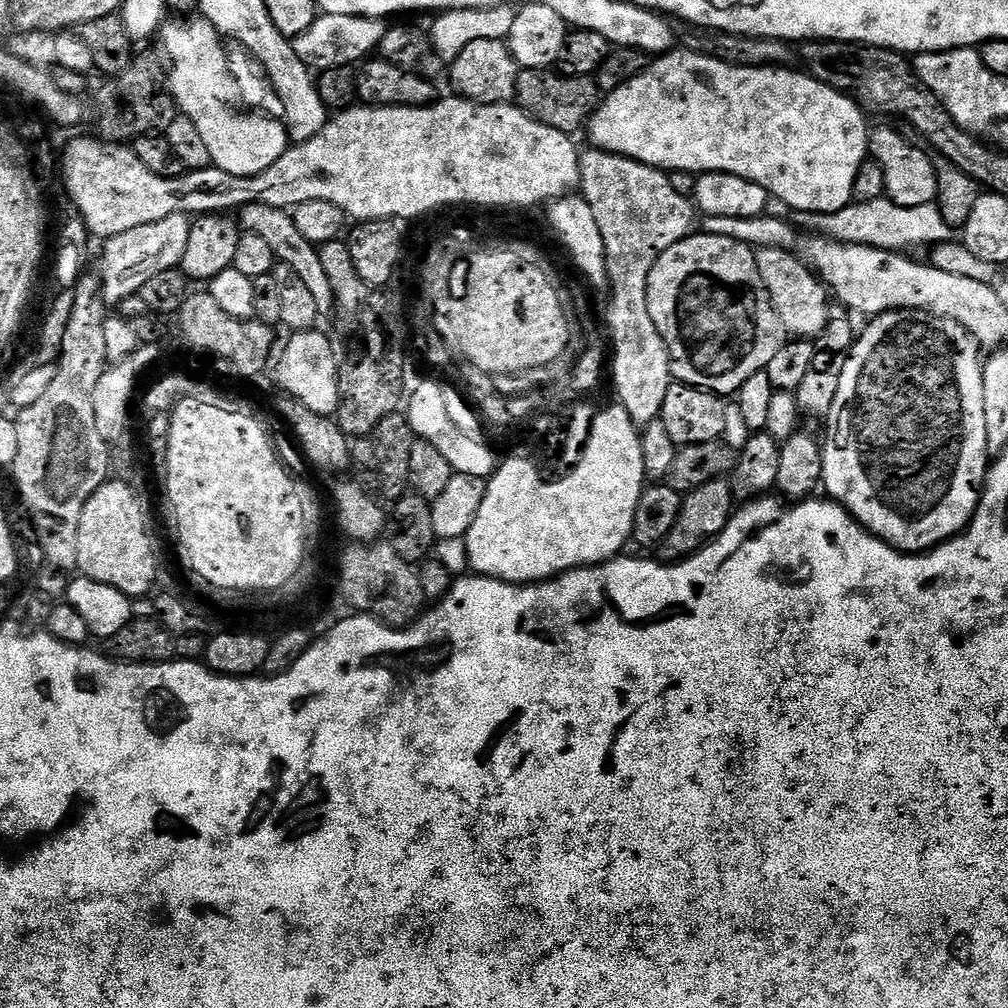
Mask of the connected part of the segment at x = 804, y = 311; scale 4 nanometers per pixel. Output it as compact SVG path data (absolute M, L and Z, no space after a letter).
M756 248L758 270L782 318L785 333L792 338L812 340L823 337L828 321L831 320L832 310L828 306L830 292L824 281L803 259L800 261L796 254L787 248Z

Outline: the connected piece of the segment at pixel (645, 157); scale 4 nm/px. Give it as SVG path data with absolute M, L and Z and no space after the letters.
M673 50L667 55L661 55L649 63L647 69L623 84L621 88L615 88L607 93L606 99L601 103L590 121L592 128L592 140L597 149L612 152L615 156L628 156L631 160L637 160L643 164L649 164L651 168L661 169L669 174L675 172L729 172L738 174L747 180L758 182L767 190L769 197L781 200L786 207L792 208L793 213L821 212L822 214L834 214L842 210L848 204L853 203L852 195L856 179L860 173L860 167L869 159L868 141L870 139L870 124L867 124L866 113L856 101L851 100L845 92L834 90L826 86L822 81L809 76L807 71L792 72L788 66L769 66L767 68L739 68L730 66L726 62L716 59L715 56L701 56L699 52L691 50Z

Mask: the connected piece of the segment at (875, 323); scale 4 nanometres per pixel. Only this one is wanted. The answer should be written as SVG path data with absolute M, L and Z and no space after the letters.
M883 312L869 324L872 324L868 328L869 336L865 340L857 339L853 343L840 379L840 390L836 395L836 403L839 405L835 413L835 416L837 415L836 433L832 436L832 445L824 448L823 491L845 512L851 514L867 532L872 533L879 540L886 541L897 552L905 554L931 552L933 548L947 543L971 525L980 506L990 471L987 412L984 409L983 388L985 361L982 359L982 349L979 342L957 320L934 316L931 312Z

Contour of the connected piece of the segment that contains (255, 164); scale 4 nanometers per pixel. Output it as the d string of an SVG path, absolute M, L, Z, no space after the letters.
M176 18L178 20L165 23L162 29L162 37L164 36L164 48L166 50L166 54L169 60L173 63L172 68L170 64L170 71L168 74L168 86L170 89L170 95L173 100L176 102L177 109L181 112L181 115L186 117L190 117L190 119L194 122L195 126L197 126L198 130L202 132L203 138L206 140L206 144L210 147L211 158L214 161L215 167L220 168L224 172L229 172L230 174L234 174L236 177L250 177L257 176L258 174L262 174L265 170L267 170L270 166L274 166L274 162L279 160L284 152L287 152L290 147L290 137L288 134L287 127L285 126L283 121L279 119L272 118L271 115L268 114L259 114L256 112L238 112L234 110L230 105L224 105L220 100L223 98L226 90L226 82L228 80L227 76L223 74L224 69L227 68L228 62L225 59L226 54L221 46L222 43L221 37L218 35L216 27L212 24L209 24L207 19L199 18L200 20L190 20L194 18Z

